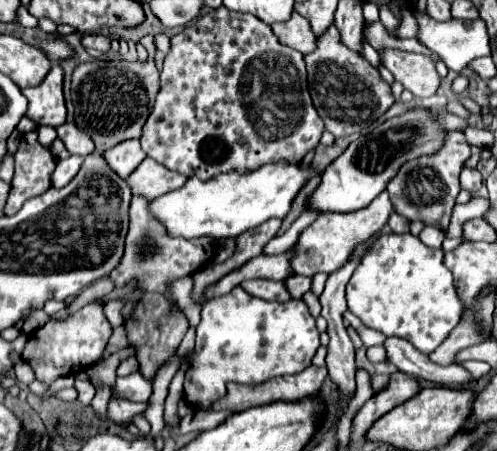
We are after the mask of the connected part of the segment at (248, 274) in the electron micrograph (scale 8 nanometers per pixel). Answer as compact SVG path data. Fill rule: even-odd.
M288 251L282 255L258 255L256 259L250 259L246 263L246 267L240 267L236 271L232 271L228 277L220 279L220 283L216 283L216 287L212 287L212 291L206 291L204 299L212 297L212 295L224 295L228 293L232 287L240 285L244 279L276 279L276 281L284 281L288 275L292 275L292 271L288 271Z

